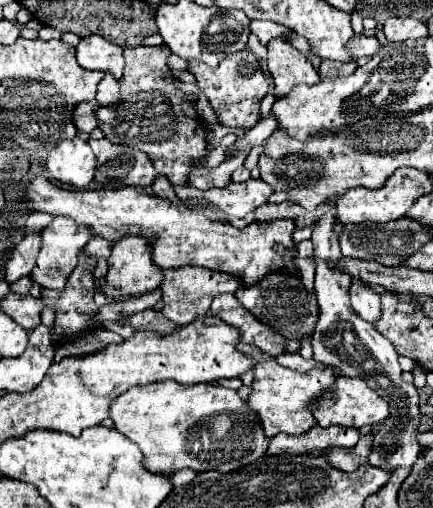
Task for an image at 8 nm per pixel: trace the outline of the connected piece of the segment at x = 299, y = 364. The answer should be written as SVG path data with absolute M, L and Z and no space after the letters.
M286 353L286 355L278 355L278 359L282 361L284 367L296 369L296 371L308 371L308 369L314 369L314 367L324 367L324 365L312 363L312 359L304 359L300 353Z

